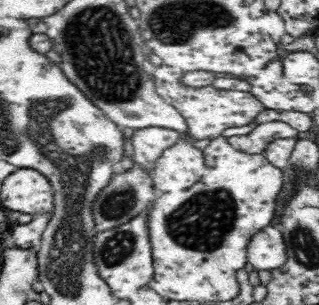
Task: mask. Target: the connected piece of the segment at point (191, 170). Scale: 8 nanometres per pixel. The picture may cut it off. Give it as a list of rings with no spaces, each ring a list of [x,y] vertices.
[[[180,139],[157,158],[150,174],[158,193],[179,193],[199,182],[206,172],[203,152]]]

